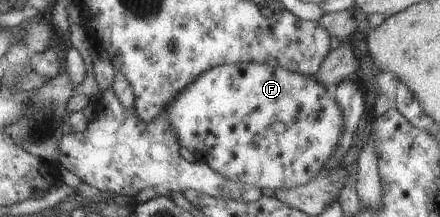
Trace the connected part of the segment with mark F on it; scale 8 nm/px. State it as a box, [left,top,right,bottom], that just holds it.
[166,62,341,191]

